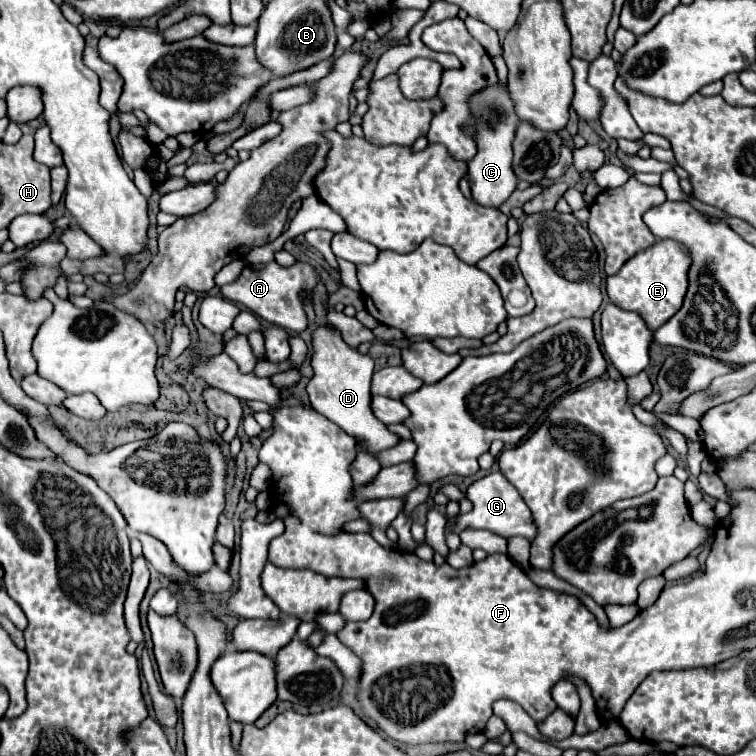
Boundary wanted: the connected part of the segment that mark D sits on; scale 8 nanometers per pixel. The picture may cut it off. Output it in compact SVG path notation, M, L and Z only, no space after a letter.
M330 324L314 326L312 330L312 368L314 376L308 382L306 390L310 396L310 404L316 412L338 424L344 432L364 442L364 450L380 452L398 442L398 436L386 430L382 422L372 416L370 410L370 382L374 372L374 360L368 354L360 354L356 348L350 348L340 330Z

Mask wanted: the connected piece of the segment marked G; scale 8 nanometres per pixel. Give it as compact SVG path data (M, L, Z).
M492 472L492 474L472 482L468 486L466 498L472 502L472 510L468 514L460 514L454 524L448 524L446 532L460 534L462 530L468 530L468 528L476 528L476 530L482 528L482 530L490 530L502 538L510 538L510 536L524 536L528 540L534 538L536 526L532 522L530 508L520 498L518 490L512 488L512 484L500 472Z

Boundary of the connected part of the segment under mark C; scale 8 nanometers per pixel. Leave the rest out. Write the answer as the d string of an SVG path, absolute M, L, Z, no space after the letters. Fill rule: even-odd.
M494 84L470 100L472 112L476 116L476 142L478 154L472 162L468 162L468 178L472 200L486 208L500 208L508 196L516 190L518 178L512 172L512 138L518 126L518 118L514 114L512 102L508 100L506 86Z

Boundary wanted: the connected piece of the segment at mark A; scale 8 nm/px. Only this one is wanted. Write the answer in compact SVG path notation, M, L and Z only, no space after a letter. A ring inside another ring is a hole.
M270 262L270 264L258 264L258 266L246 264L240 278L232 284L222 286L220 290L222 290L224 298L246 306L258 318L262 318L274 326L280 326L288 332L300 334L308 326L308 318L302 310L300 292L302 292L302 288L312 290L314 286L316 286L316 270L312 266L308 266L304 262L296 262L294 266L284 268L284 266L278 266L276 262Z

